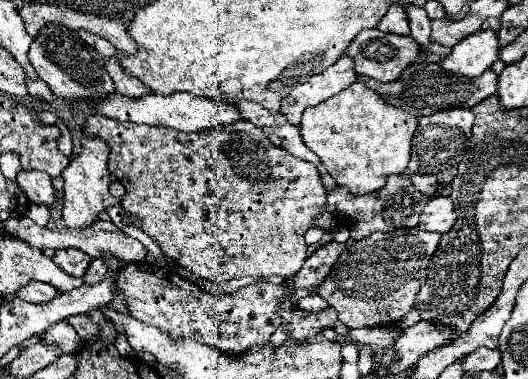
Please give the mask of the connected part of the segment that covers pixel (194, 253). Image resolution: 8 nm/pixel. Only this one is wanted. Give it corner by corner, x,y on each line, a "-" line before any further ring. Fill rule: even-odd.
90,115
82,127
82,133
102,139
110,147
108,171
114,173
126,189
126,193
122,195
122,207
140,219
140,229
144,229
150,237
154,237
158,241
158,245
162,247
162,251
166,253
168,259
180,263
194,275
208,279
208,281
228,281
228,279
236,279
236,277
262,277
262,275
290,277
296,271
300,271
300,267
308,255
308,245
304,243
304,233
314,225
314,217
326,211
326,189
322,187
316,165
300,161
300,159
292,157
288,151
284,151
282,147
276,147
268,139
268,135
264,131
256,129
252,123
238,121
228,127
212,127
212,131
184,135
184,133
172,131
168,127
150,127
150,125
138,125
132,121
110,119
104,115

